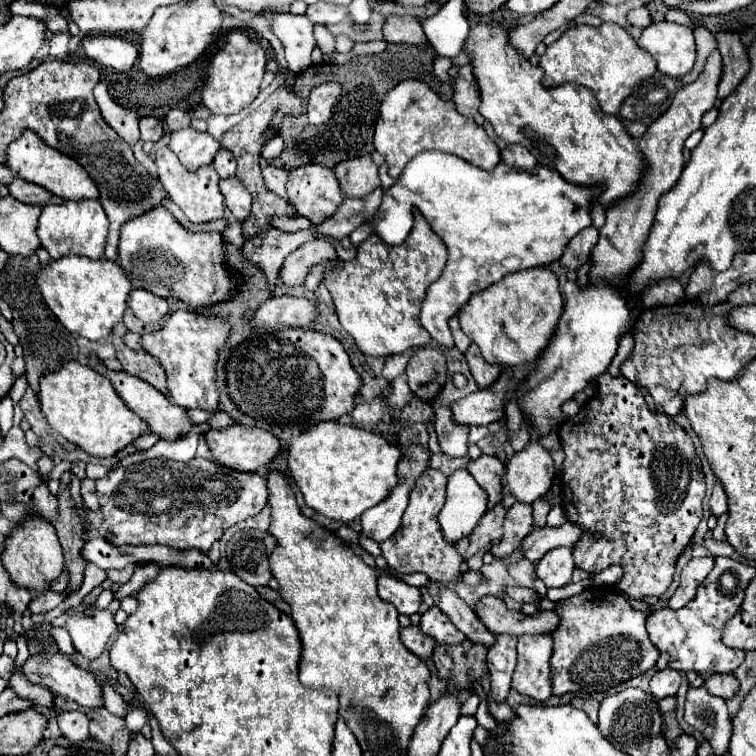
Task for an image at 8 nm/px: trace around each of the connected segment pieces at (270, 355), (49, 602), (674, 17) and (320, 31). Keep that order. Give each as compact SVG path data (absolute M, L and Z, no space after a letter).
M282 329L264 331L236 345L226 363L228 395L236 407L254 421L268 423L274 429L292 429L304 425L316 425L320 421L338 421L342 415L354 409L354 397L362 387L360 375L354 371L350 357L342 343L320 331L310 329Z
M46 593L46 595L40 595L36 599L30 601L30 609L32 609L32 615L36 613L46 613L46 611L52 611L54 607L58 607L60 603L64 603L64 595L62 593Z
M670 9L665 16L665 20L685 25L692 29L697 27L697 25L683 11L678 9Z
M316 25L314 35L316 35L316 41L318 41L318 47L324 53L332 53L334 51L334 37L332 37L332 33L324 25Z

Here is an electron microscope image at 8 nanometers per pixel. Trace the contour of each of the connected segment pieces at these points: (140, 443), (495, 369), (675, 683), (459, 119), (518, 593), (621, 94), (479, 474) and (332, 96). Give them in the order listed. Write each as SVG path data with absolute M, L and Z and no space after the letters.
M149 432L146 435L143 435L136 439L133 444L128 445L116 453L115 458L121 459L127 455L134 454L137 451L145 451L155 445L160 440L160 437L154 432Z
M472 343L470 349L468 349L464 355L466 355L466 359L468 359L470 371L472 371L472 375L474 375L474 379L476 379L476 383L478 383L480 389L490 387L490 385L498 379L498 375L500 375L500 371L502 371L500 365L488 365L488 363L484 361L484 357L482 357L482 353L480 353L480 349L478 349L476 343Z
M666 667L664 671L658 671L652 679L650 679L650 693L656 699L664 699L668 695L676 695L680 687L680 673L676 669Z
M408 79L396 85L380 105L380 117L374 131L374 147L388 165L388 175L398 179L404 165L418 153L436 149L442 153L456 155L484 171L492 171L500 163L498 145L486 135L484 127L476 125L474 119L464 117L456 111L452 101L442 101L426 83Z
M508 589L508 595L514 599L514 601L520 601L520 603L534 603L538 601L538 593L534 589Z
M604 21L600 27L576 25L564 35L548 45L546 53L540 57L540 67L544 69L542 83L546 87L556 87L562 83L580 83L594 91L600 107L608 115L618 115L622 101L632 93L632 89L654 75L656 61L650 53L644 53L632 35L618 23Z
M480 455L476 461L468 463L466 467L470 475L476 479L476 483L486 489L488 493L488 505L494 507L500 503L500 493L502 493L502 481L504 481L504 465L498 457L492 455Z
M324 82L312 89L308 95L308 105L306 105L306 115L312 125L320 125L330 119L332 107L336 105L342 94L342 87L337 82Z

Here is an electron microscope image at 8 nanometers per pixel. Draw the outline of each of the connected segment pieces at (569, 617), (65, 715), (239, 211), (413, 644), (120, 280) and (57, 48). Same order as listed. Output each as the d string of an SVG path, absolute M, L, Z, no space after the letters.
M590 587L580 595L574 595L562 605L556 607L560 613L560 629L554 633L554 653L550 659L550 677L552 677L552 693L566 695L566 693L594 693L594 691L610 691L628 679L642 675L644 671L652 669L660 657L660 651L652 645L646 631L646 613L636 611L624 595L608 587Z
M80 711L60 712L57 714L57 722L60 731L70 741L84 741L90 737L88 733L88 717Z
M236 177L222 179L220 189L222 189L222 195L226 199L226 207L232 211L232 215L238 221L244 221L250 215L250 203L252 203L252 195L246 193L248 189L244 189L242 181Z
M410 625L410 627L406 627L406 629L402 629L400 631L400 639L402 639L402 643L404 643L404 647L408 647L414 655L418 655L420 659L430 659L432 657L432 651L434 651L434 639L432 637L428 637L428 635L424 635L422 631L420 631L420 627L414 627L414 625Z
M68 255L58 261L50 261L48 267L42 267L36 275L36 285L42 291L44 301L58 317L58 321L70 331L86 337L90 341L108 337L116 323L122 321L126 301L134 289L128 281L124 269L116 261L104 257L92 261L88 257Z
M54 33L50 39L50 55L52 57L62 57L68 51L68 41L70 41L70 33Z

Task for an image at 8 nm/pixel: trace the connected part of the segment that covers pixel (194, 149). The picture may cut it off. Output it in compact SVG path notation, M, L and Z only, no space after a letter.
M184 127L172 133L170 149L186 169L196 171L214 161L220 143L210 133L198 133L192 127Z

